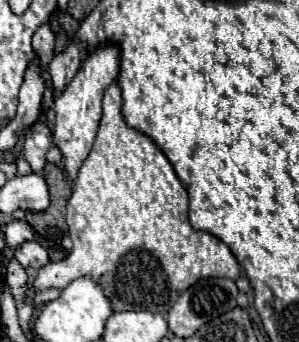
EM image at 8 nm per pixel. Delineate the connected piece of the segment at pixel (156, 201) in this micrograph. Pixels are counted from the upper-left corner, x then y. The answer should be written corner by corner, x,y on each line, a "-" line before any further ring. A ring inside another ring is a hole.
111,83
103,97
103,117
99,125
97,139
89,157
83,161
79,175
73,185
73,193
67,201
67,225
73,239
73,249
65,261
49,263
37,273
33,287
45,291
51,287
65,289
71,281
79,277
95,279
107,297
111,299
115,311
159,311
167,315
175,299
193,283
205,277
229,277
237,279
241,267
229,247
207,231
195,231
187,219
189,199
181,185
175,169
163,151
139,129
125,123
121,113
121,89

